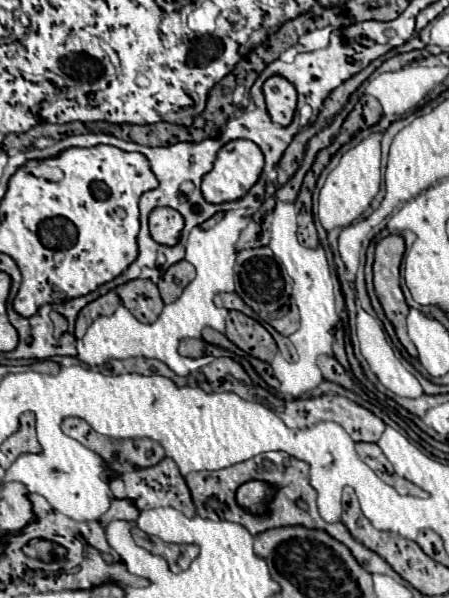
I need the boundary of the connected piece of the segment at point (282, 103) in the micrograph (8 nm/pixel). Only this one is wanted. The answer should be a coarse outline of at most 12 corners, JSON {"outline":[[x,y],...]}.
{"outline":[[283,76],[263,84],[267,112],[275,124],[293,120],[297,92]]}

